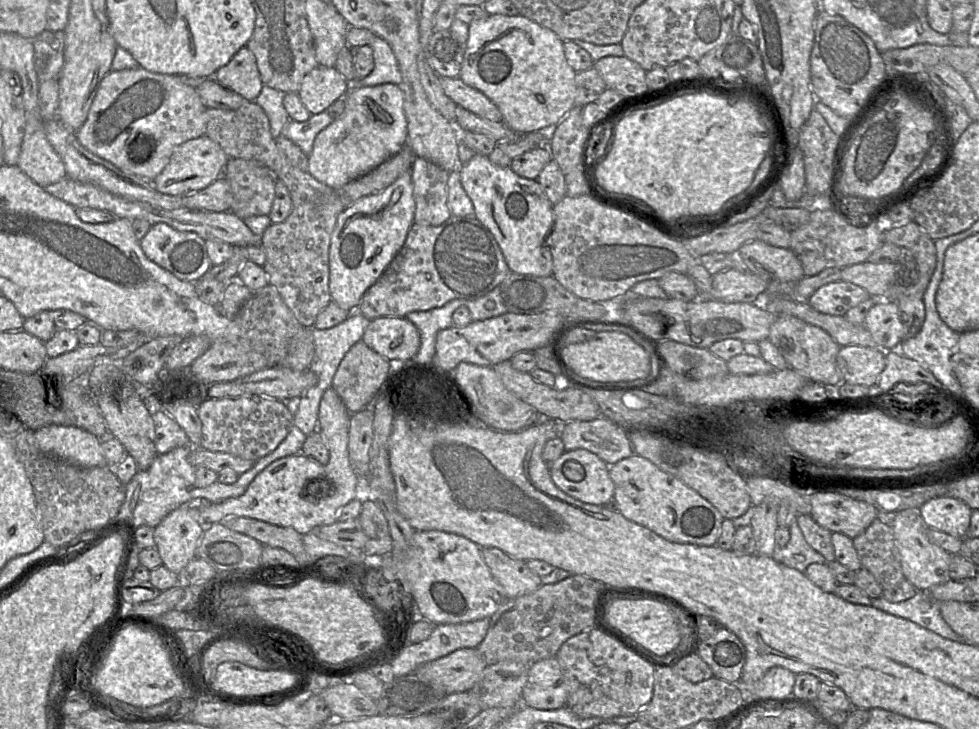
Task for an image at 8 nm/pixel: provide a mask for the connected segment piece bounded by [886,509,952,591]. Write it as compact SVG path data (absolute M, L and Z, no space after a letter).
M907 509L886 517L888 517L893 529L904 579L909 581L918 591L927 591L931 587L951 579L949 565L952 555L929 540L928 526L918 509Z

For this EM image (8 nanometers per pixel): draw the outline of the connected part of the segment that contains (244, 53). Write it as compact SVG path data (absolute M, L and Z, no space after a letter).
M246 46L228 64L218 69L213 79L248 102L253 102L263 87L256 58Z

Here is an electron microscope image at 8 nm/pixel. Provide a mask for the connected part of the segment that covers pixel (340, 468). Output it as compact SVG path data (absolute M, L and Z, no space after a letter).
M333 388L322 395L318 410L318 431L329 450L329 461L322 465L302 453L279 458L262 470L249 484L245 493L223 502L199 506L199 523L208 526L220 523L227 516L239 516L264 521L270 524L291 527L301 534L316 531L319 526L329 525L339 520L339 512L349 501L357 497L358 474L355 472L348 453L348 429L351 413Z

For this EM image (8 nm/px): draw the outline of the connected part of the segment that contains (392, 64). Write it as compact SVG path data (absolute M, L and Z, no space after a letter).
M376 35L369 45L374 53L374 69L365 78L347 81L348 89L384 83L399 85L402 82L402 74L390 44Z

